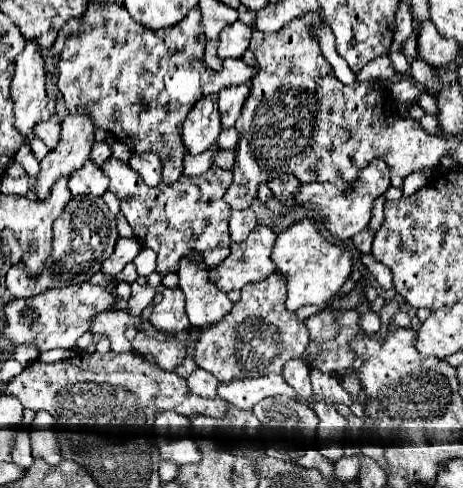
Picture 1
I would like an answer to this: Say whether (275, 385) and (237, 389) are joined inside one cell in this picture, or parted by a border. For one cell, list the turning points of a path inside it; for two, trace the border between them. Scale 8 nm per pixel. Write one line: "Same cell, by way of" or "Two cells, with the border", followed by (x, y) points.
Same cell, by way of (254, 387)

